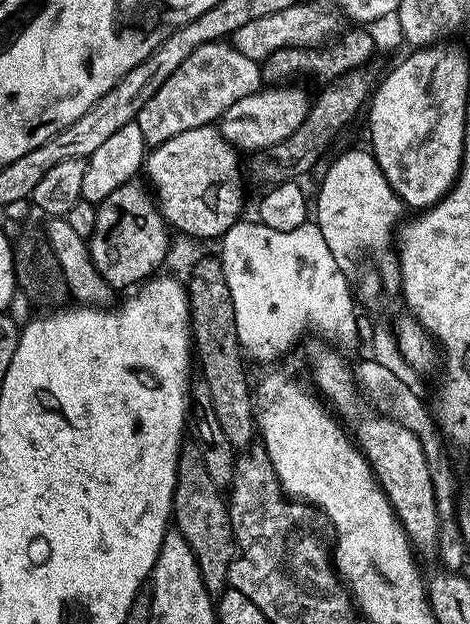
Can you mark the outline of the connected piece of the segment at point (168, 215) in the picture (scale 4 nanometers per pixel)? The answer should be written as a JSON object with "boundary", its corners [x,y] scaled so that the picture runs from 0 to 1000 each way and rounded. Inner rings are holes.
{"boundary":[[[455,199],[400,205],[400,212],[383,212],[383,218],[326,236],[306,261],[309,290],[355,362],[404,381],[464,385],[509,356],[517,348],[519,272],[511,260],[506,266],[506,252],[509,242]]]}

